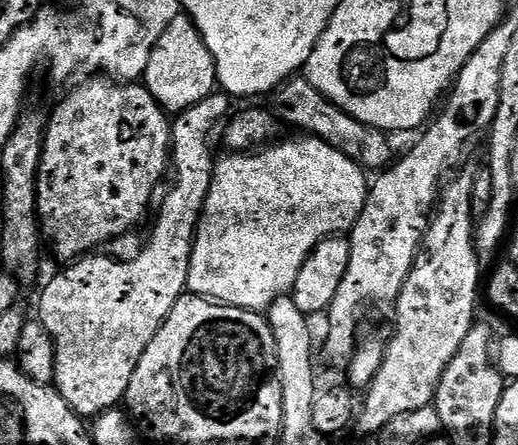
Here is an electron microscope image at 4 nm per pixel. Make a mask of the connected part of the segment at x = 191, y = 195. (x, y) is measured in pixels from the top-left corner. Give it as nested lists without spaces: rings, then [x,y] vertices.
[[[214,94],[203,98],[195,106],[176,113],[172,121],[173,146],[171,149],[171,168],[177,177],[173,189],[161,204],[161,213],[153,224],[153,241],[134,258],[130,264],[116,264],[105,254],[89,254],[70,263],[58,276],[49,280],[49,285],[41,292],[41,316],[39,323],[47,330],[57,347],[57,374],[55,387],[62,398],[72,406],[82,418],[96,418],[102,412],[116,409],[124,401],[127,386],[131,386],[131,374],[143,350],[155,338],[159,326],[171,314],[175,302],[186,295],[189,282],[189,267],[193,253],[193,241],[197,235],[197,225],[201,223],[201,212],[205,199],[211,190],[215,155],[213,156],[213,135],[230,119],[230,97]]]

